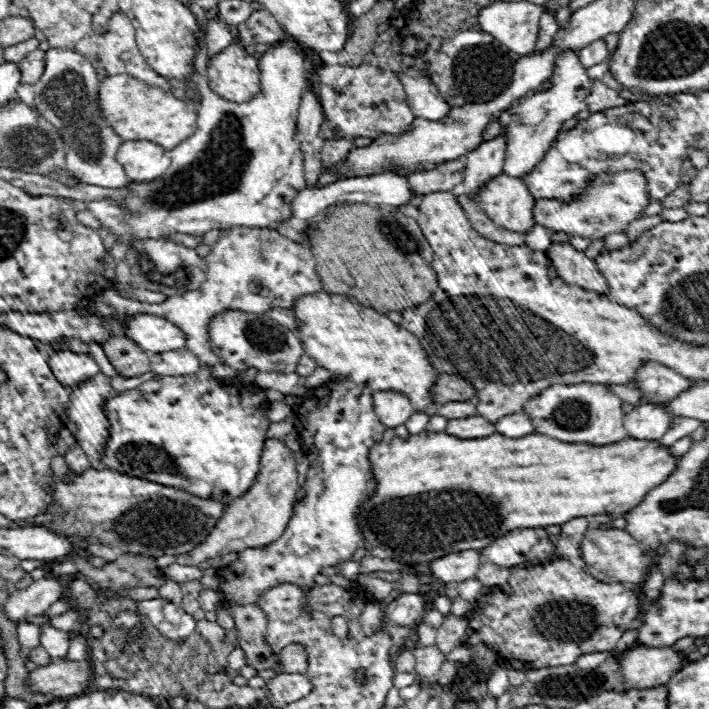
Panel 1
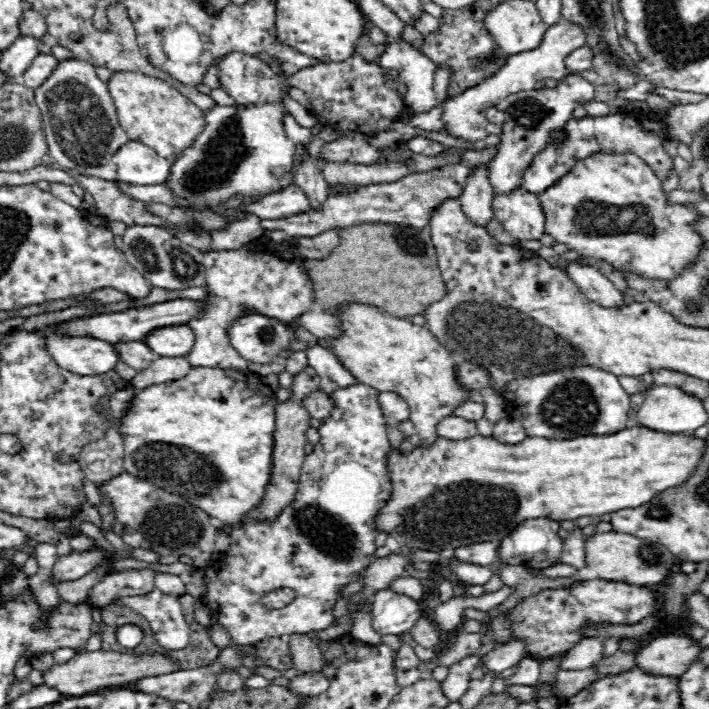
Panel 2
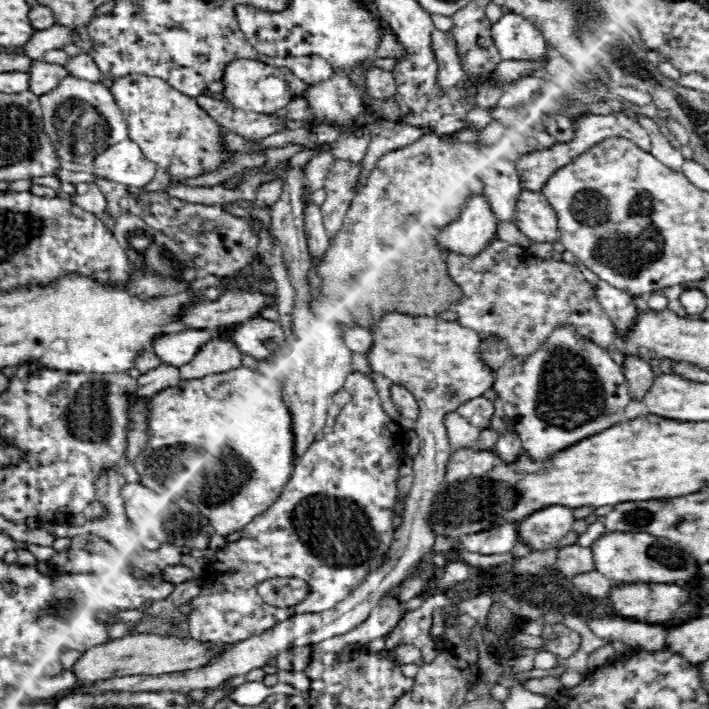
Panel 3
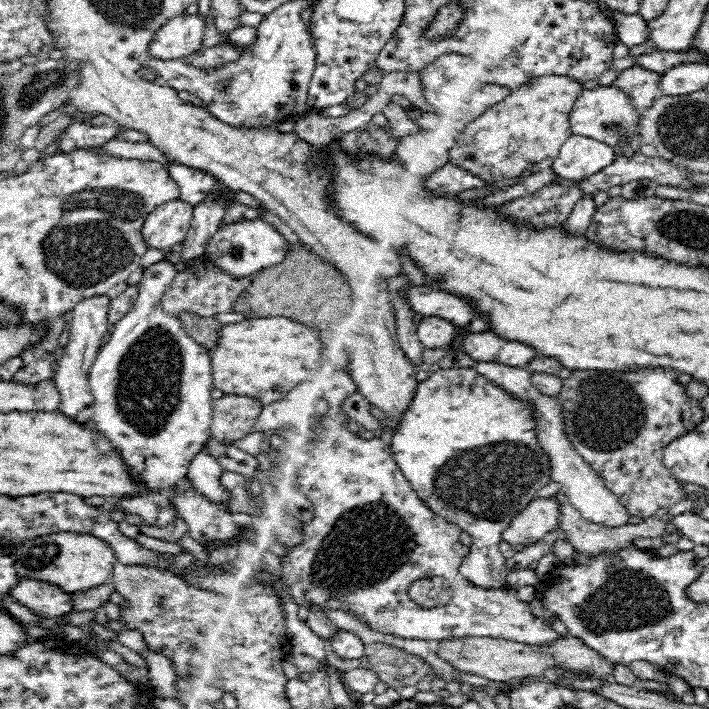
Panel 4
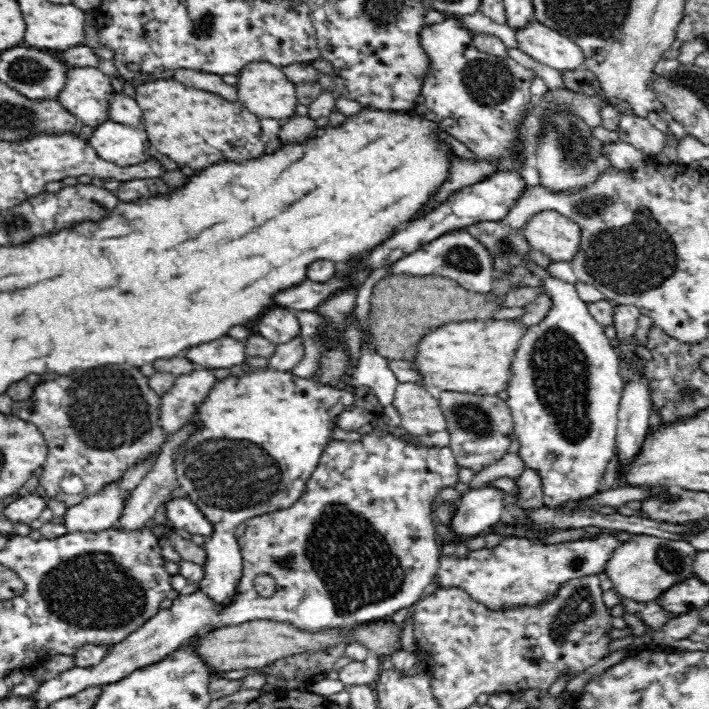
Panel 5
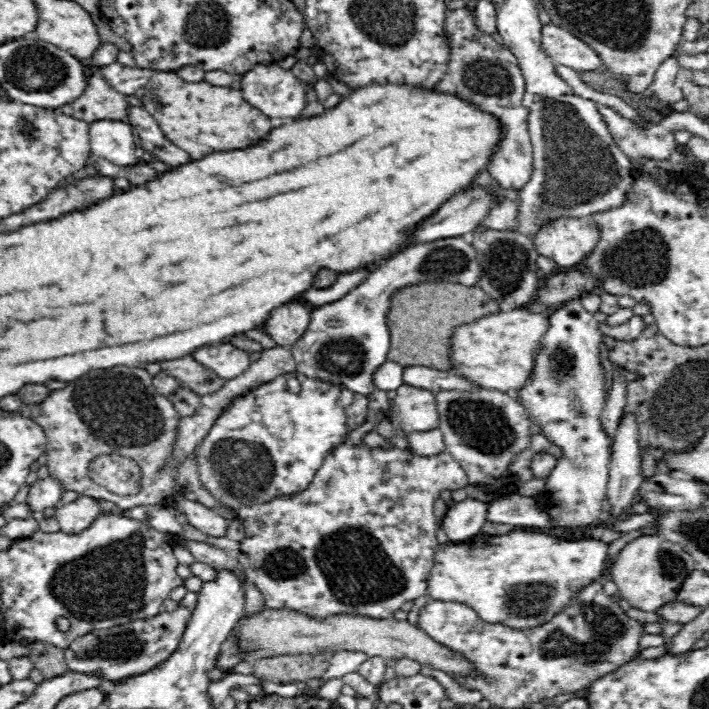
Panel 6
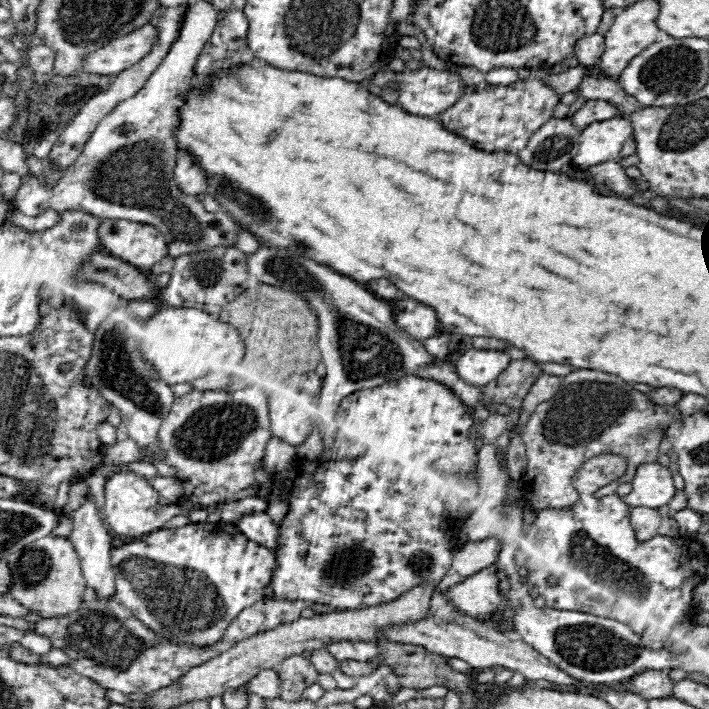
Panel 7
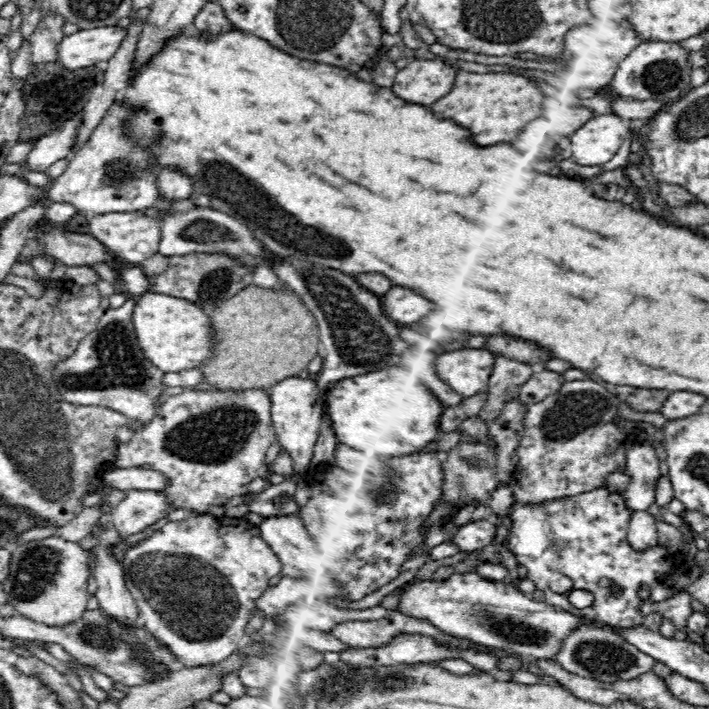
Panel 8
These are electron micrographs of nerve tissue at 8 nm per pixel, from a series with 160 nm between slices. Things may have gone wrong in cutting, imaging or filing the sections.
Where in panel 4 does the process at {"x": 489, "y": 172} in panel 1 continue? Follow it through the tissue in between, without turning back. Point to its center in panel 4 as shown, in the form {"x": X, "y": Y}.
{"x": 239, "y": 249}

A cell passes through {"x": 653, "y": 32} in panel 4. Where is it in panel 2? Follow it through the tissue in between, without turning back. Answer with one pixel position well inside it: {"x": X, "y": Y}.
{"x": 1, "y": 1}

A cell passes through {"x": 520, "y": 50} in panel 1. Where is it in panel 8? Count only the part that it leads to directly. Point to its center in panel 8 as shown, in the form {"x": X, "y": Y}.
{"x": 84, "y": 48}

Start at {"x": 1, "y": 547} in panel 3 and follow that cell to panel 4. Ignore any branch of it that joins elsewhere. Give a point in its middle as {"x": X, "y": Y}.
{"x": 699, "y": 531}

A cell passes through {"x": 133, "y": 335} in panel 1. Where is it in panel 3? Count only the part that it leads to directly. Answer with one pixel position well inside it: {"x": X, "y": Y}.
{"x": 181, "y": 349}

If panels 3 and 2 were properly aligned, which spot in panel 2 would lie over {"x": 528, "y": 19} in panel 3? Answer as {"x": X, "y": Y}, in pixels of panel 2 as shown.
{"x": 531, "y": 15}

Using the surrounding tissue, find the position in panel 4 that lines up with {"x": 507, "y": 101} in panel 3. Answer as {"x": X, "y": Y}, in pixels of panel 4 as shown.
{"x": 200, "y": 93}

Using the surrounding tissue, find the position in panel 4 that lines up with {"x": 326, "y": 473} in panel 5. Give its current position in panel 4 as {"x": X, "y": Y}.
{"x": 380, "y": 477}

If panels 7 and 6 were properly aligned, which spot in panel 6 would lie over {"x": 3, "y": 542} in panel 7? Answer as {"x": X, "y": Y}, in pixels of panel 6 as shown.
{"x": 701, "y": 544}

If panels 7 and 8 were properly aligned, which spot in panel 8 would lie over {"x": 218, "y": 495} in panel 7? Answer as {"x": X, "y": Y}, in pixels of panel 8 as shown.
{"x": 224, "y": 492}

